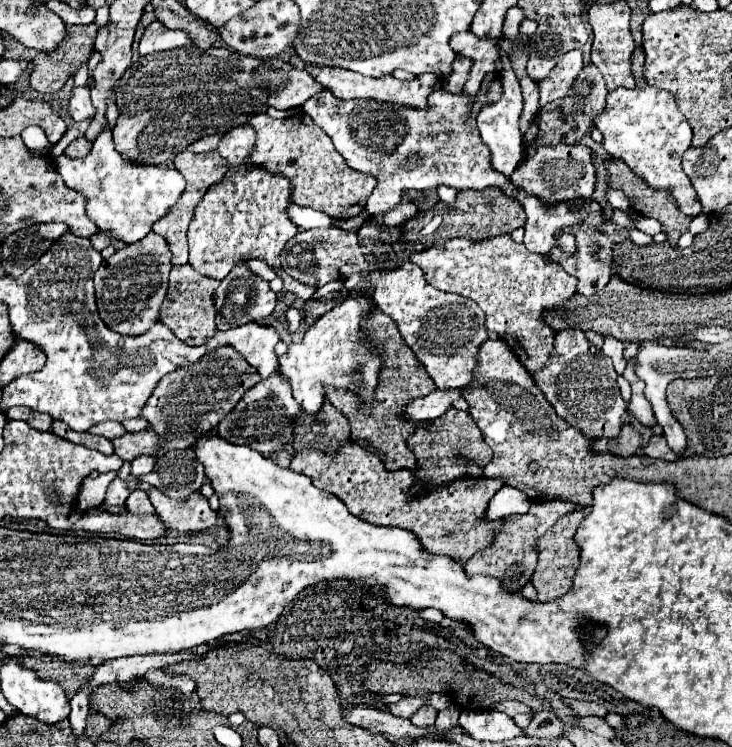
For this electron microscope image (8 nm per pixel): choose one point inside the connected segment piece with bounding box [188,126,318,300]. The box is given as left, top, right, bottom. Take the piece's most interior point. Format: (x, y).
(244, 218)

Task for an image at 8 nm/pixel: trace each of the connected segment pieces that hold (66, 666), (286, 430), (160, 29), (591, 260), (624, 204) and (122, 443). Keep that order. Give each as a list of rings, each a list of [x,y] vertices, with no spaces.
[[[22,656],[22,664],[38,672],[42,680],[58,682],[64,688],[68,700],[90,682],[90,676],[94,674],[94,668],[96,668],[90,662],[66,662],[66,660],[56,660],[56,658],[42,660],[42,658],[32,658],[32,656]]]
[[[274,372],[268,380],[258,382],[246,392],[246,396],[242,396],[236,408],[218,424],[216,434],[232,444],[250,446],[260,454],[286,450],[294,440],[294,416],[300,410],[300,404],[292,398],[288,380],[284,380],[280,372]]]
[[[152,22],[146,30],[144,36],[140,40],[140,54],[146,56],[150,52],[160,52],[160,50],[172,50],[172,48],[180,48],[190,44],[190,38],[186,32],[178,32],[178,30],[168,30],[162,22]]]
[[[578,228],[574,232],[578,240],[578,256],[566,256],[566,252],[558,252],[552,248],[550,256],[544,256],[546,262],[558,262],[562,268],[578,278],[576,290],[584,296],[598,292],[610,280],[610,264],[614,262],[612,240],[606,232],[590,232],[590,228]]]
[[[608,188],[608,190],[606,190],[606,200],[612,204],[612,208],[618,208],[618,210],[622,210],[622,212],[626,212],[626,210],[630,208],[626,196],[624,196],[622,192],[614,190],[614,188]]]
[[[150,428],[136,432],[136,434],[124,434],[120,438],[114,438],[112,444],[114,444],[114,450],[120,452],[118,458],[128,460],[128,462],[132,462],[138,456],[150,454],[150,452],[154,454],[160,448],[158,434],[154,434],[154,430],[150,430]]]

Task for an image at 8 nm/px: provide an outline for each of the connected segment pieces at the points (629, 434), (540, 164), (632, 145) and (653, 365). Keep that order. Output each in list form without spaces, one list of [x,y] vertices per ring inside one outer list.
[[[624,424],[622,432],[618,438],[610,438],[610,440],[596,440],[592,444],[592,450],[596,452],[610,452],[610,454],[616,454],[616,456],[634,456],[640,448],[640,434],[634,432],[634,428],[630,424]]]
[[[568,144],[536,148],[536,154],[530,156],[530,160],[518,164],[518,168],[510,176],[510,182],[516,188],[522,188],[528,196],[538,196],[548,204],[562,200],[590,198],[596,184],[592,150],[586,146],[568,146]]]
[[[646,86],[646,88],[618,88],[612,94],[606,96],[606,106],[604,110],[594,118],[594,126],[604,134],[602,146],[606,148],[606,152],[614,158],[622,158],[638,176],[642,176],[652,188],[662,188],[668,190],[676,200],[678,206],[684,214],[700,214],[702,212],[702,204],[698,202],[698,196],[692,188],[692,182],[688,180],[688,176],[682,170],[682,155],[692,142],[692,128],[686,122],[684,114],[680,112],[676,98],[672,92],[664,90],[664,88],[656,88],[656,86]]]
[[[642,342],[640,344],[640,352],[636,354],[636,374],[640,376],[640,380],[644,380],[646,384],[646,400],[652,405],[654,416],[658,425],[664,430],[664,438],[668,440],[668,446],[682,456],[686,452],[686,434],[682,430],[680,423],[672,416],[672,412],[666,402],[666,386],[676,380],[676,378],[686,378],[686,372],[690,372],[690,364],[694,364],[694,360],[698,360],[698,356],[694,356],[696,350],[688,348],[688,346],[664,346],[658,342]]]

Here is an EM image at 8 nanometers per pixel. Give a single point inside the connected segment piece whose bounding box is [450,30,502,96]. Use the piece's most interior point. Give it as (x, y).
(484, 53)

